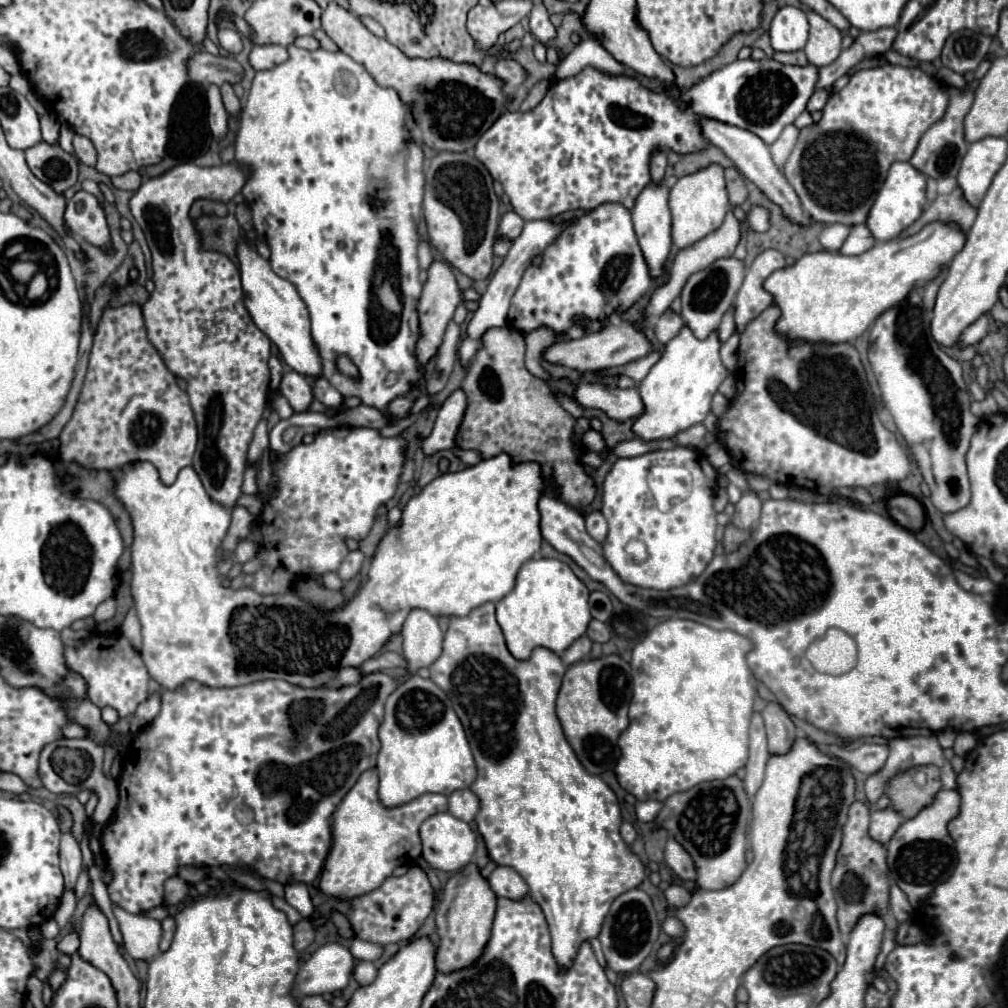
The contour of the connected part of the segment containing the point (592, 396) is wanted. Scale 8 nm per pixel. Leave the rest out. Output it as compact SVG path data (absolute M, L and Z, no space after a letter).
M578 383L574 389L574 401L584 409L600 409L616 421L636 419L642 413L642 399L636 387L620 389L602 383Z

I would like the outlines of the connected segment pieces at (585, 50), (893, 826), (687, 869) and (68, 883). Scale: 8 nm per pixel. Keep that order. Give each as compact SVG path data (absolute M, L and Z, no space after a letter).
M590 37L590 39L582 41L582 43L578 43L578 45L574 47L574 51L572 51L570 55L566 55L566 57L558 63L552 79L572 77L572 75L580 73L586 65L592 65L592 67L596 67L598 71L608 73L608 75L616 75L616 73L622 73L622 71L624 71L624 67L600 45L600 41Z
M886 807L886 809L876 809L872 813L872 821L870 821L870 837L880 841L880 843L888 843L890 837L896 833L896 829L902 825L902 817L898 817L898 813L894 813L894 809Z
M668 837L666 841L666 865L684 881L696 879L694 861L690 861L690 855L682 849L682 845L678 845L678 841L674 841L674 837Z
M60 809L60 815L62 815L62 821L60 821L60 829L62 829L60 871L64 875L64 889L70 891L70 889L74 889L76 879L78 879L78 875L82 871L82 855L80 855L78 843L70 835L70 827L72 827L70 813L66 809Z

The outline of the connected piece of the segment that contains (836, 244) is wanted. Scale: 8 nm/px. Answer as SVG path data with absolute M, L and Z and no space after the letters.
M842 223L826 225L820 231L820 243L822 243L822 247L826 251L838 251L848 235L850 235L850 227L848 225L842 225Z

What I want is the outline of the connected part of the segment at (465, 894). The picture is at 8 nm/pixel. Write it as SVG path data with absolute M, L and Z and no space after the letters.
M468 863L460 873L456 873L456 877L452 877L446 883L444 897L436 909L436 937L438 937L438 941L436 941L436 971L438 973L452 973L458 969L466 969L466 967L474 965L474 961L478 961L478 957L482 957L482 949L486 949L486 945L490 941L494 913L496 913L494 893L490 891L486 879L480 875L478 867L474 863Z

